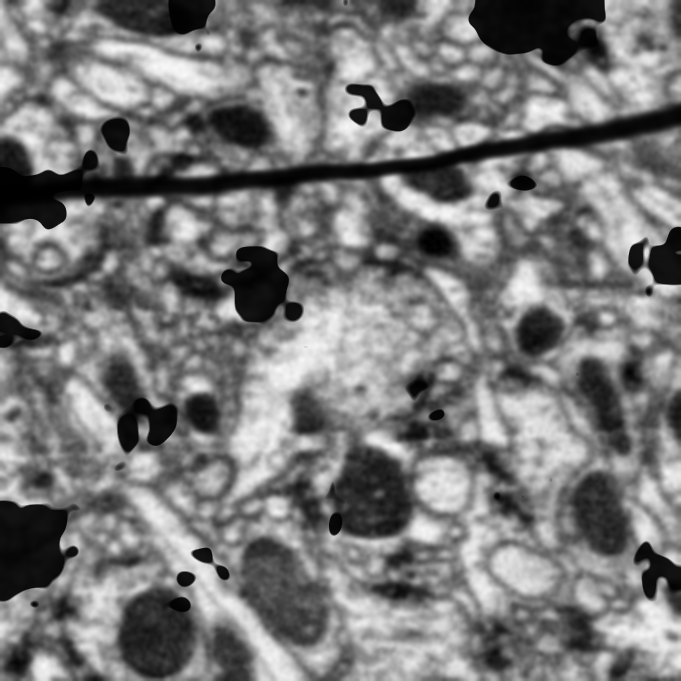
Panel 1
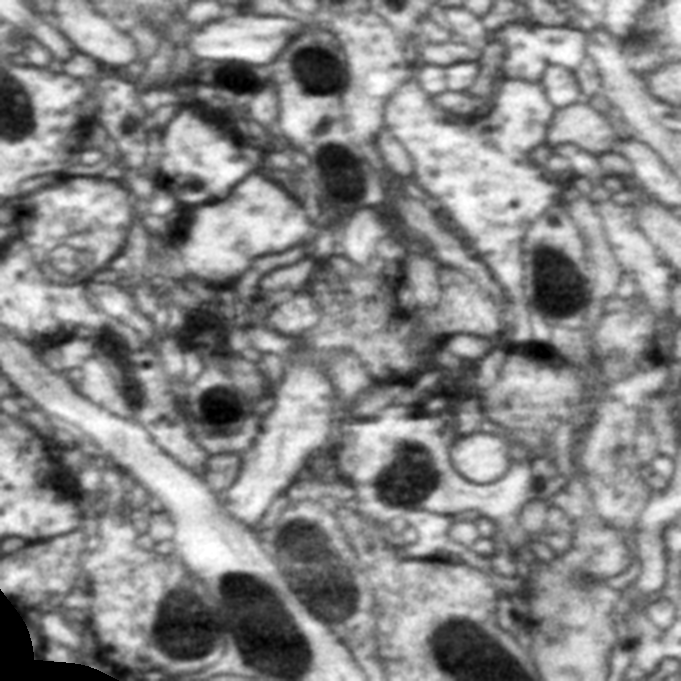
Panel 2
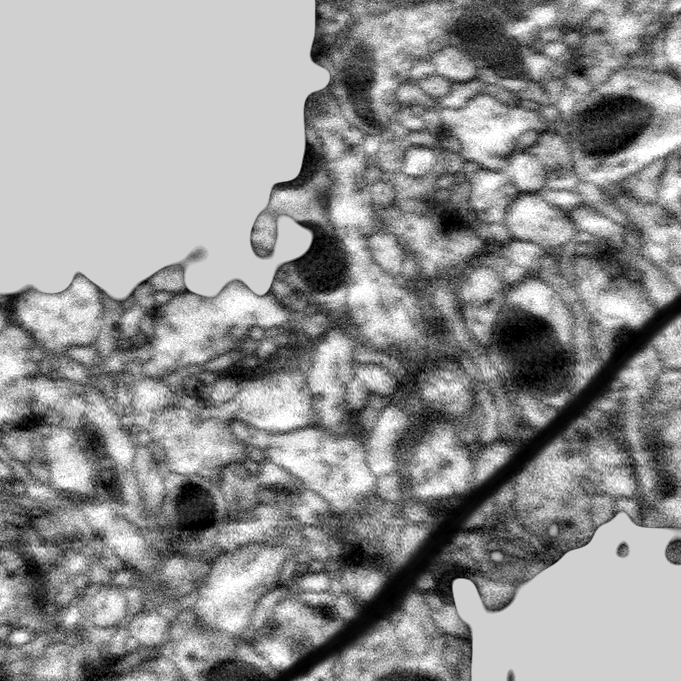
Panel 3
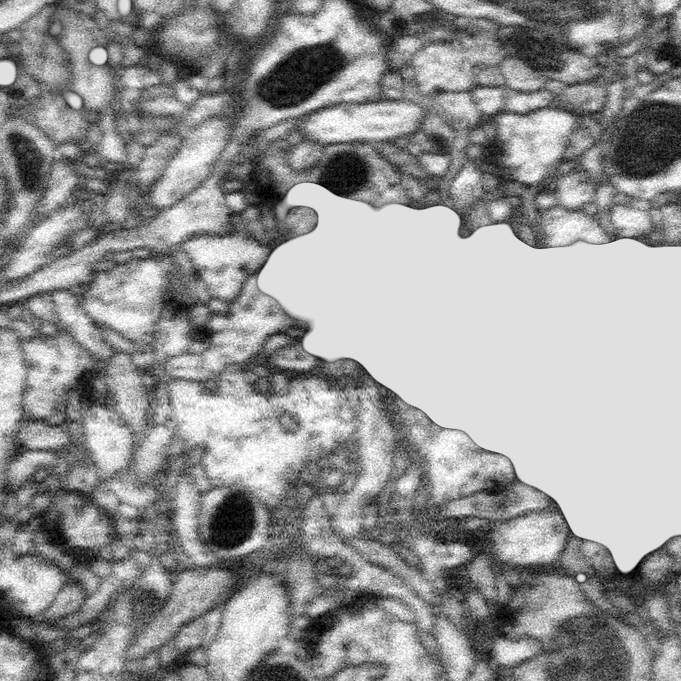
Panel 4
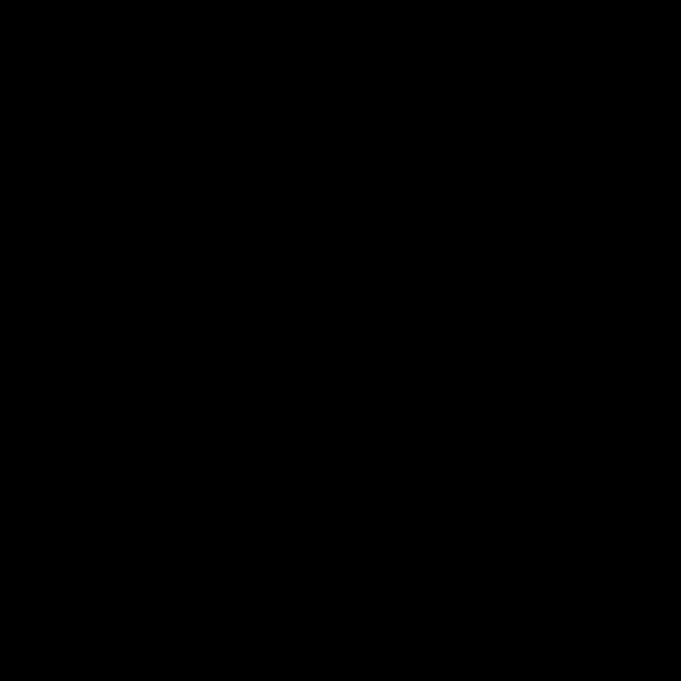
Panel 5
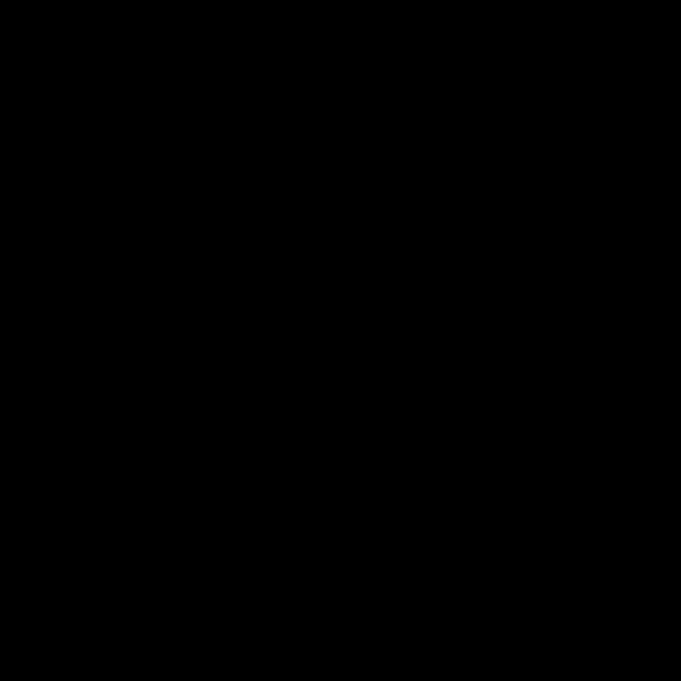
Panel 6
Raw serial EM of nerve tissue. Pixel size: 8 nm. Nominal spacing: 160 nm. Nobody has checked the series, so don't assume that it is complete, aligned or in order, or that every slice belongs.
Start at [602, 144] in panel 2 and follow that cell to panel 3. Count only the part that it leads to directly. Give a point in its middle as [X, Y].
[533, 219]

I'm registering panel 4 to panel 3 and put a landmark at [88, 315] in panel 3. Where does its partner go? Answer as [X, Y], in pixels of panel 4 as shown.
[142, 313]

